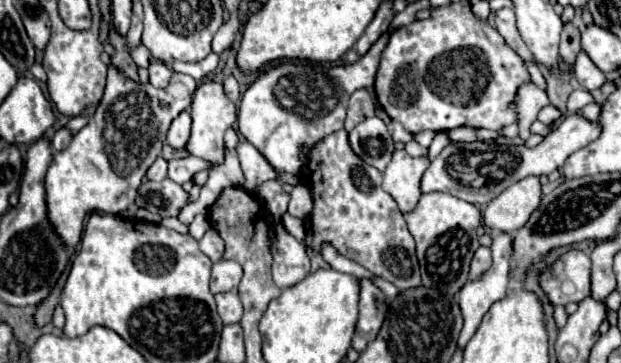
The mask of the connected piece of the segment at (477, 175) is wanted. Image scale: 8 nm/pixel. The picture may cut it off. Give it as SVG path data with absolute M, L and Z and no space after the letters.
M568 115L564 117L536 147L526 145L508 145L508 143L486 143L486 141L474 141L474 143L458 143L448 145L442 149L442 153L430 163L422 177L422 193L432 191L444 191L452 193L468 203L488 203L494 197L498 197L504 189L514 185L516 181L528 177L528 175L550 175L552 171L560 169L564 161L584 145L596 141L600 137L600 121L590 121L584 115Z

